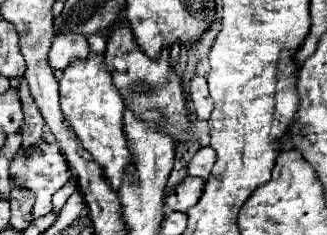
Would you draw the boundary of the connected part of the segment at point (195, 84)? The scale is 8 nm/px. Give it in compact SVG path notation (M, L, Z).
M194 76L190 82L190 100L192 100L192 110L200 120L208 120L214 108L214 102L208 94L208 84L204 76Z

